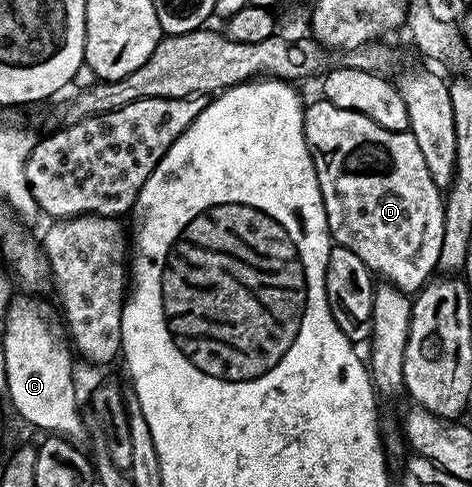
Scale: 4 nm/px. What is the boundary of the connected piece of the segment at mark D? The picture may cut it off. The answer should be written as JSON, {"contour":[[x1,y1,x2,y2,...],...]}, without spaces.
{"contour":[[327,100,320,102,309,101,304,108,304,135,308,151,314,164,314,172,318,176,318,188,322,192,322,204,326,208,326,220,328,221,328,232,332,235,332,241,342,248,350,248,361,258,362,264,371,270,373,275,380,274,389,286,397,286,400,291,409,296,415,295,428,285,430,279,437,273,440,265,440,253,442,252,442,236,444,235,444,199,441,187,434,184,430,176,430,168,426,168,426,160,422,156,422,148,418,148,418,140,408,130,387,130,382,128,374,120,362,116,353,110,338,108,338,104,330,104]]}

